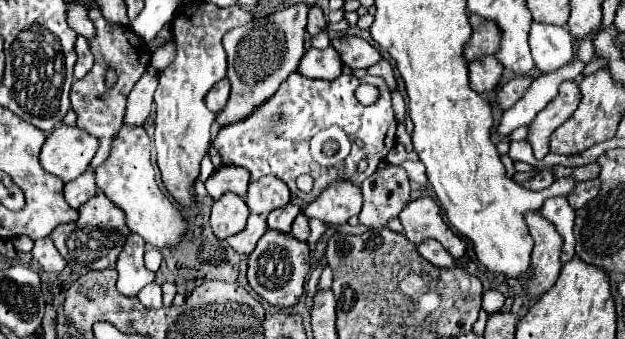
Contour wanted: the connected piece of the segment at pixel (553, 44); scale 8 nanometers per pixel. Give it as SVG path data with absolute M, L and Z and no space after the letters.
M533 22L529 32L529 46L535 64L543 74L559 70L573 58L573 38L561 26Z

